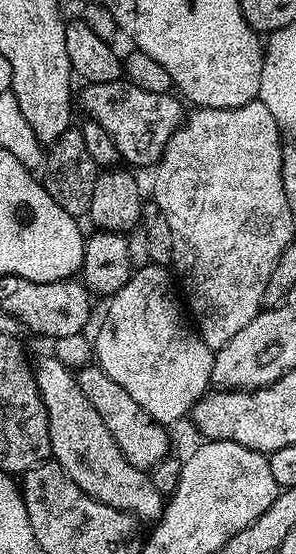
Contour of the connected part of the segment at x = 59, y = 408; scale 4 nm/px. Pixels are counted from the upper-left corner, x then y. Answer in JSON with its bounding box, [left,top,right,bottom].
[33,353,165,521]

